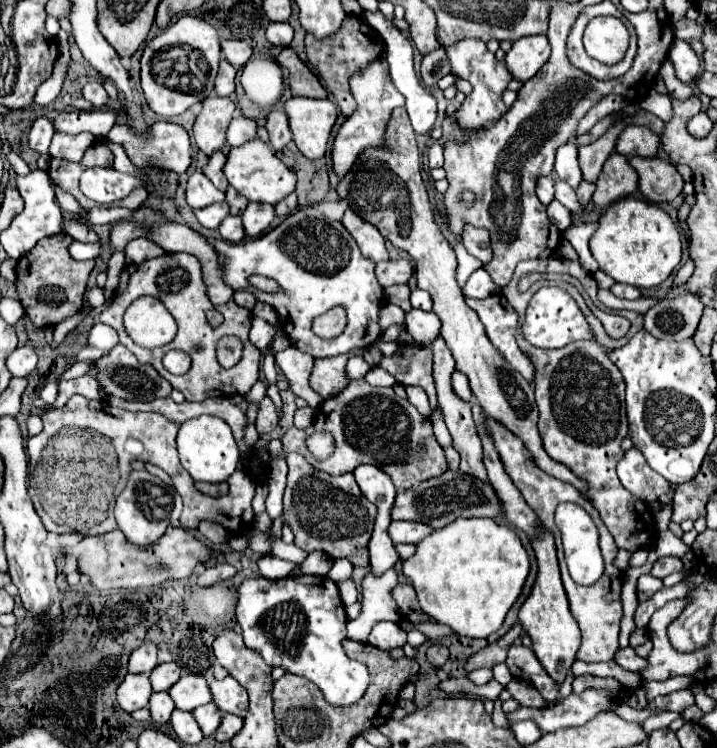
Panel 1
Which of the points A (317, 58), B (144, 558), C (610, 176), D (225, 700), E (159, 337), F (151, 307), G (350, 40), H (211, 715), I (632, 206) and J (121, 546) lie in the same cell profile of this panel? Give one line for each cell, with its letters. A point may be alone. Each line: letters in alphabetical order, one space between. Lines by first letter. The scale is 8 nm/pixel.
A G
B J
C
D
E F
H
I

